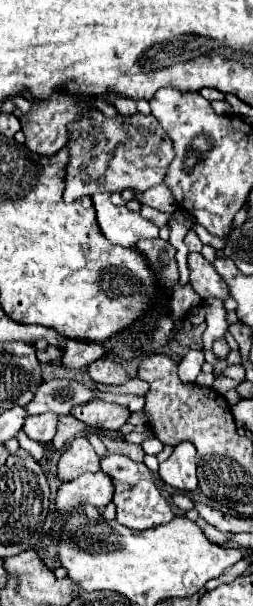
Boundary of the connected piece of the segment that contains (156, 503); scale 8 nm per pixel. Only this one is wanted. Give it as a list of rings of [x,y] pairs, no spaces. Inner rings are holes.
[[[106,452],[106,456],[100,458],[100,466],[102,466],[102,472],[112,478],[112,484],[114,484],[114,504],[118,508],[116,512],[118,524],[132,530],[148,530],[152,526],[160,526],[174,518],[170,504],[158,492],[156,484],[152,482],[152,472],[144,462],[134,462],[126,454]]]

